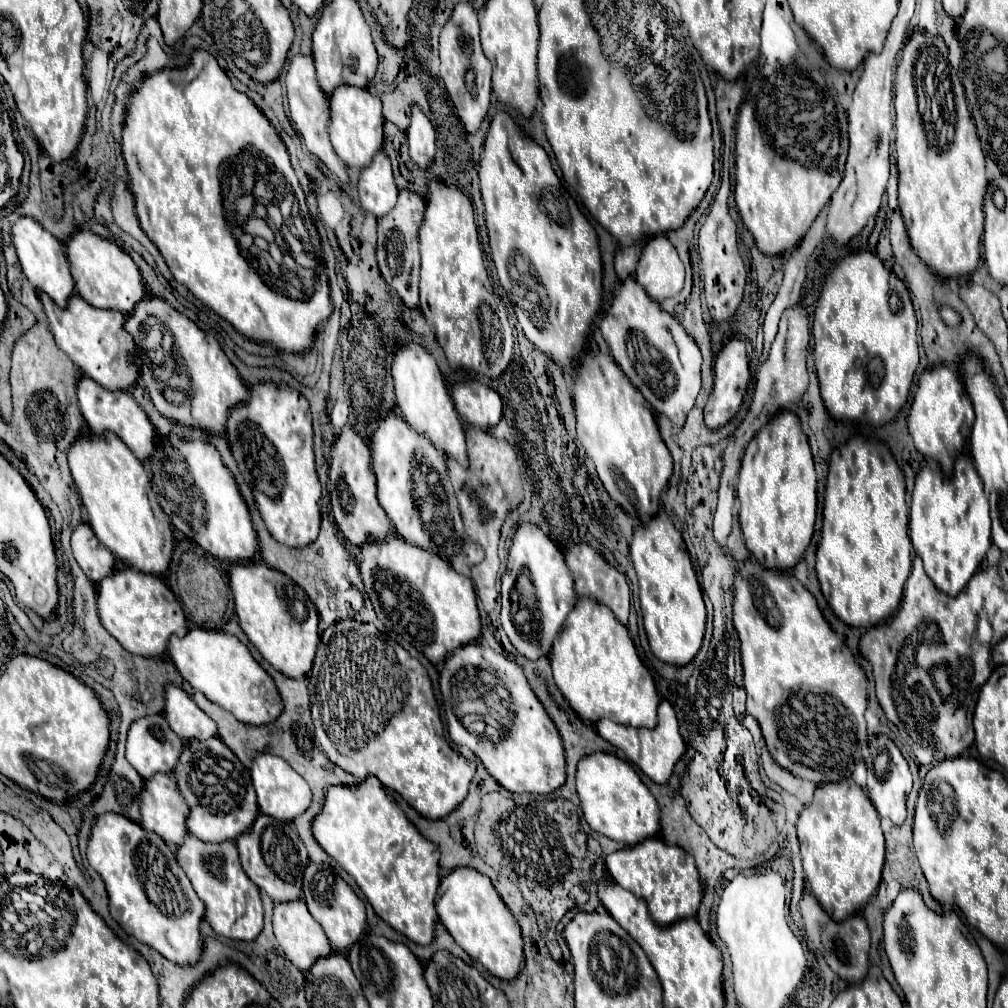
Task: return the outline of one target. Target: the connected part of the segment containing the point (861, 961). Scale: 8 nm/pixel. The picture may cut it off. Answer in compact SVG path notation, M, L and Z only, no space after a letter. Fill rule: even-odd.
M806 890L804 898L800 902L800 912L802 912L802 920L804 920L804 928L808 938L814 942L814 946L824 954L828 966L842 978L848 980L850 984L858 984L868 976L868 950L870 950L870 932L868 926L864 922L864 918L860 914L844 920L842 924L832 922L832 918L820 908L820 904L816 904L816 898Z

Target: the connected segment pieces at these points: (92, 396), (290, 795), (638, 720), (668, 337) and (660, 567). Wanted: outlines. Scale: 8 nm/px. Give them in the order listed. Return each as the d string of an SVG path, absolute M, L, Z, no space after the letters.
M84 376L84 378L80 378L80 384L78 384L78 402L80 402L82 416L84 416L86 424L90 426L92 434L104 436L106 432L114 432L136 454L136 458L140 462L144 462L152 456L156 430L154 430L152 422L148 420L146 412L138 406L138 402L134 400L134 396L130 392L106 390L100 384L96 384L94 380Z
M258 754L254 758L252 764L252 784L258 796L258 806L262 814L268 814L276 820L294 820L296 816L304 814L308 810L308 806L312 804L312 792L310 786L306 784L306 780L288 764L284 762L284 758L274 756L274 754Z
M578 600L574 610L568 614L564 622L564 630L554 640L552 654L550 654L552 674L558 690L568 700L570 708L590 724L596 724L600 718L608 718L616 724L632 726L632 728L656 728L658 724L658 704L660 698L656 694L654 680L642 660L638 658L638 652L634 648L634 642L628 636L626 626L622 626L608 606L600 606L594 600Z
M628 278L616 288L612 304L600 322L600 332L614 362L644 394L648 404L680 428L698 396L702 364L700 348L686 328L672 314L664 312L634 278Z
M656 516L648 524L640 526L634 532L632 544L630 544L630 556L638 574L638 584L640 584L640 610L644 614L644 630L646 638L650 642L652 654L674 666L686 666L700 650L702 638L704 638L704 628L706 628L706 606L702 600L702 592L696 580L696 572L690 560L690 554L686 550L686 544L680 536L680 532L674 528L670 518L666 516Z

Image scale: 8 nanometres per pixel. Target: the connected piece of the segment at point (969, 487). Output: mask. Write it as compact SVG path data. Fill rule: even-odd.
M968 456L956 460L952 478L946 478L940 468L928 466L916 474L910 504L910 540L934 586L948 596L956 596L968 584L992 544L988 500L980 484L983 482Z

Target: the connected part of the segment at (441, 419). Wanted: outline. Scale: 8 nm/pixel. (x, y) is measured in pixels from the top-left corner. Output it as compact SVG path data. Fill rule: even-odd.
M408 344L402 346L392 364L392 376L394 376L394 392L396 392L396 406L402 412L402 418L408 420L408 424L424 434L434 448L442 450L446 458L454 458L464 468L468 466L466 456L466 440L464 440L464 426L454 410L452 398L448 394L448 388L444 384L444 378L438 370L436 360L432 354L422 348L420 344Z

